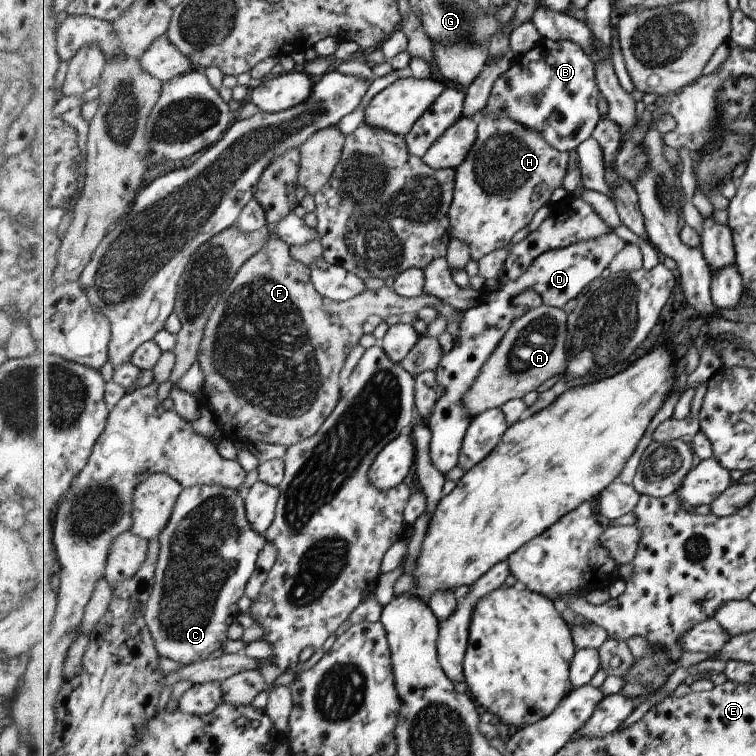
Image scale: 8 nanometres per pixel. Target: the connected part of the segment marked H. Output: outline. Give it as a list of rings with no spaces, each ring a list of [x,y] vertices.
[[[489,114],[479,117],[478,124],[477,144],[468,159],[456,168],[454,200],[450,208],[452,238],[469,244],[472,260],[477,262],[491,252],[507,249],[519,229],[527,228],[536,212],[549,204],[553,192],[563,186],[563,180],[569,174],[569,152],[553,148],[540,132],[525,128],[512,116]]]

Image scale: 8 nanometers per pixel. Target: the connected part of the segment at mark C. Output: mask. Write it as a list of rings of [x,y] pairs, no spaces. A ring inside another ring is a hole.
[[[215,485],[192,486],[181,492],[172,519],[160,536],[156,582],[146,610],[149,630],[162,657],[187,666],[208,659],[224,647],[229,640],[229,626],[240,614],[239,600],[245,596],[245,588],[257,572],[257,556],[265,541],[266,536],[255,532],[249,522],[245,493]]]

